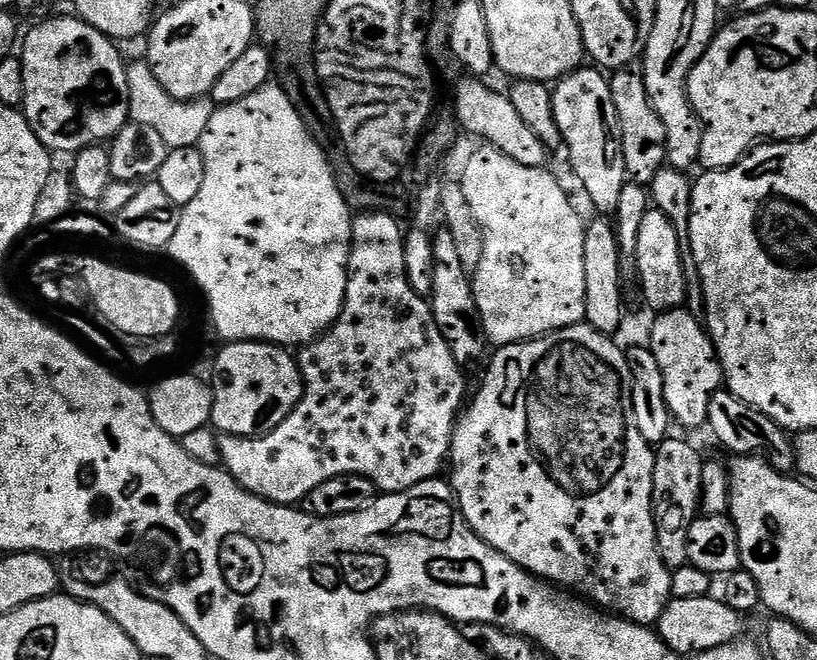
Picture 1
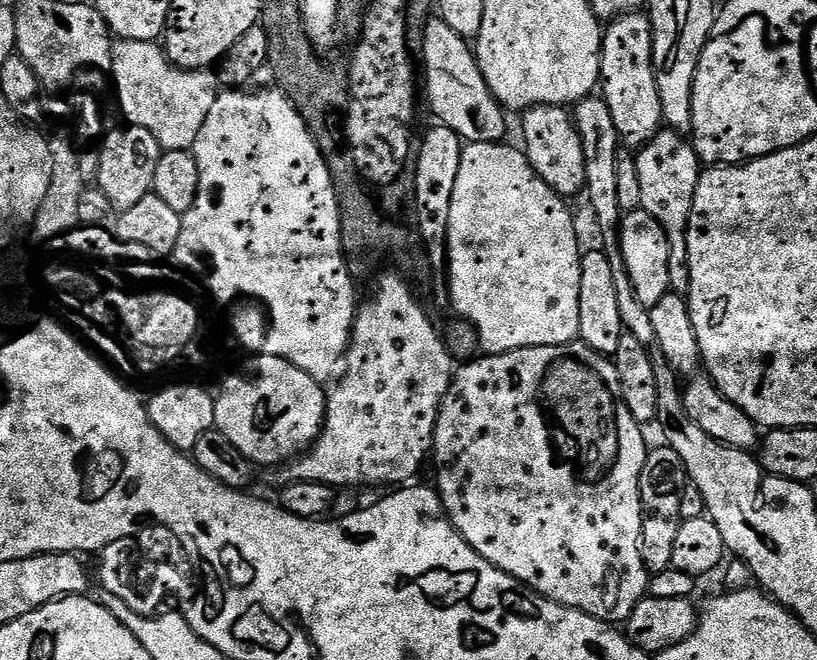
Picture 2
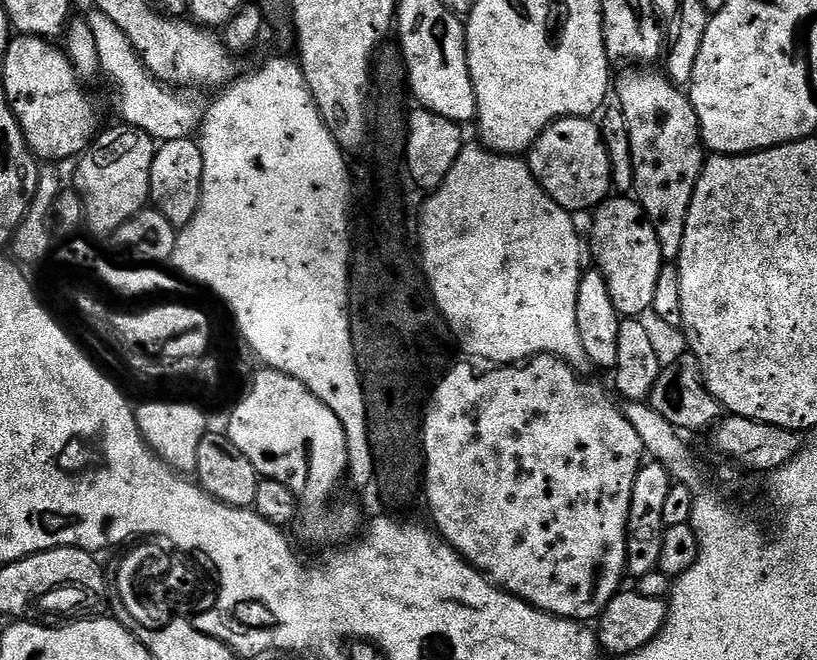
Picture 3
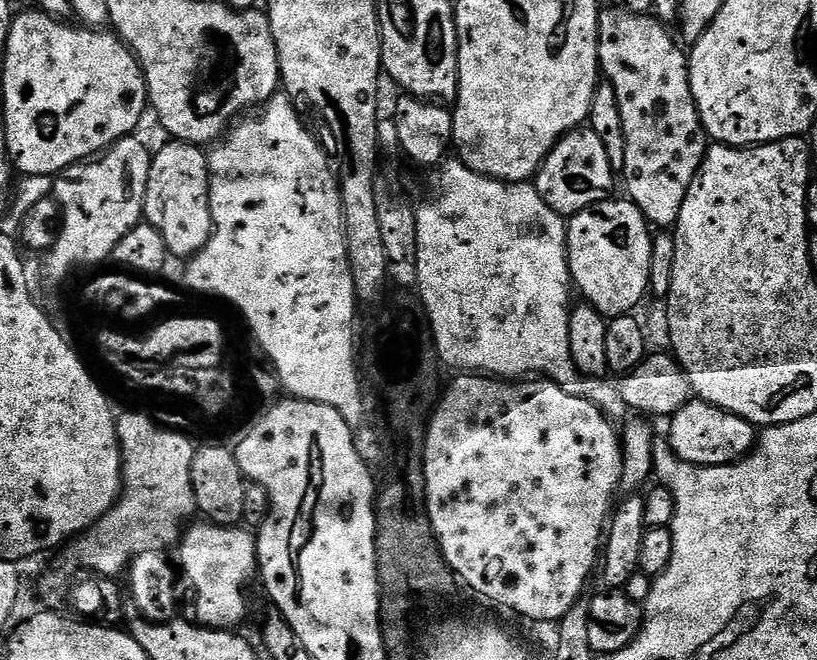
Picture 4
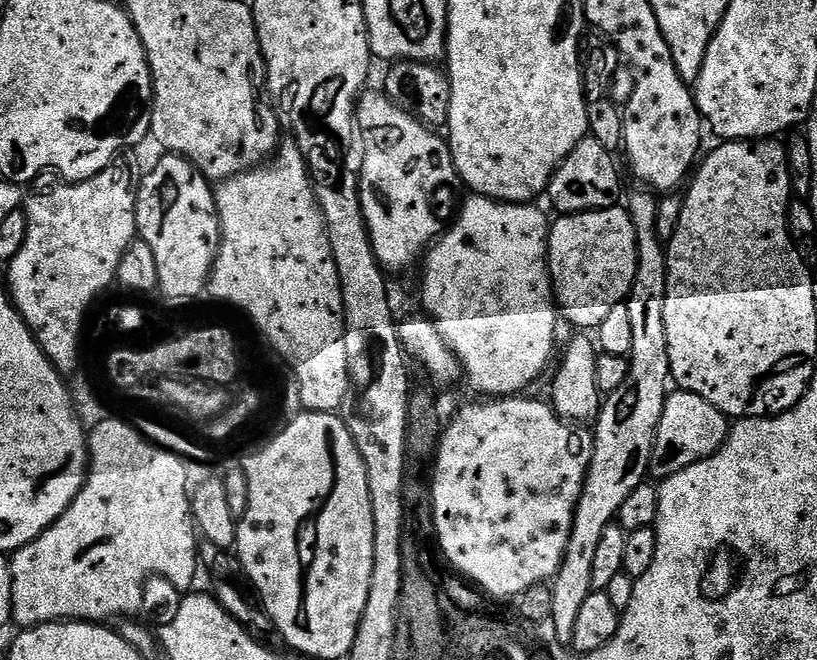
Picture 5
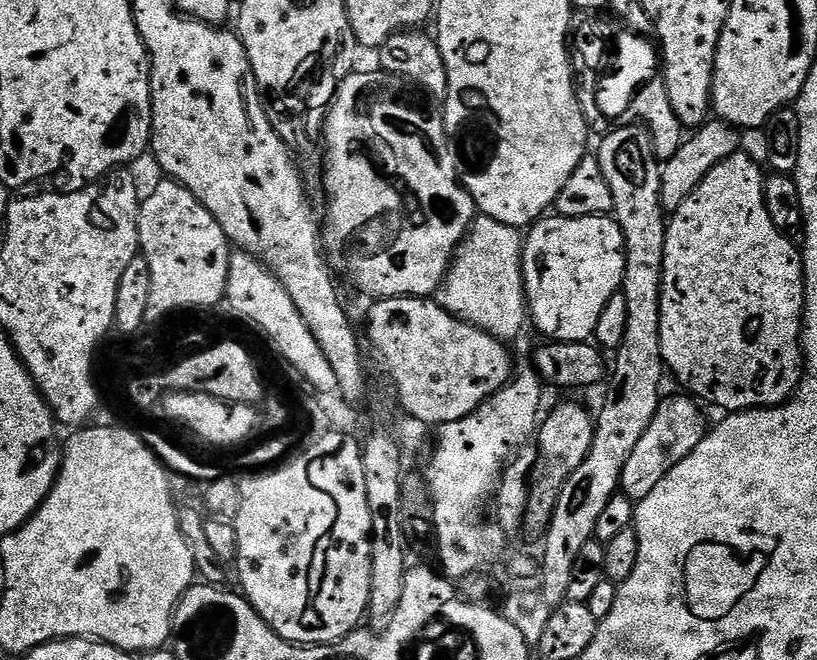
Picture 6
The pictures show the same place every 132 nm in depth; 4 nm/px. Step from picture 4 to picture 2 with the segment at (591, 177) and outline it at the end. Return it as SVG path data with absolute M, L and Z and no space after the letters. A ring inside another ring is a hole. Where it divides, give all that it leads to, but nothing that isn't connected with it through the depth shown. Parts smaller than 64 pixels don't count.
M564 106L530 108L524 116L523 151L532 168L559 196L571 198L585 191L587 182L583 140L580 137L573 113Z

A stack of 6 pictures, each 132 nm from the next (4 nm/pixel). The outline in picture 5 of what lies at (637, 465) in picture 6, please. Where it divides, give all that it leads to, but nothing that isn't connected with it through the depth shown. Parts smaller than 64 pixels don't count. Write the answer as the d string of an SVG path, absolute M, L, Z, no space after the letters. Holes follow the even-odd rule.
M679 390L669 391L664 398L662 418L658 422L650 454L648 471L651 479L663 482L666 478L686 470L686 466L694 466L694 462L702 462L706 457L713 456L726 442L729 427L729 417L710 406L706 398L698 398L698 394Z

